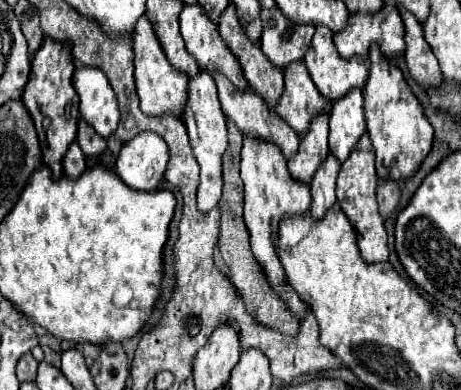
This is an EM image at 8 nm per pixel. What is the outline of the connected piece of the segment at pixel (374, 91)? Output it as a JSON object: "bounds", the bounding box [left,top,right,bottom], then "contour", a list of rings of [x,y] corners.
{"bounds":[363,43,433,179],"contour":[[[377,43],[369,49],[369,77],[363,87],[367,131],[377,155],[377,175],[381,179],[407,179],[427,157],[433,143],[433,127],[423,113],[423,105],[407,85],[401,69],[381,55]]]}

